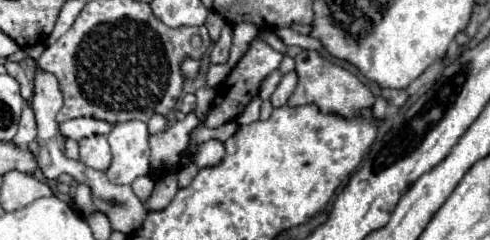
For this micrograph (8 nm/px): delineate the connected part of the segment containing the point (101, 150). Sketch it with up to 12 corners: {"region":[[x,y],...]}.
{"region":[[107,136],[79,142],[79,160],[95,170],[107,170],[111,150]]}

